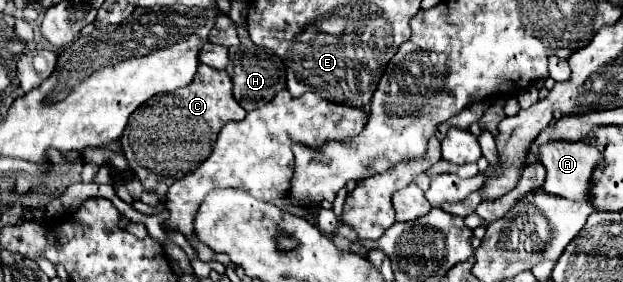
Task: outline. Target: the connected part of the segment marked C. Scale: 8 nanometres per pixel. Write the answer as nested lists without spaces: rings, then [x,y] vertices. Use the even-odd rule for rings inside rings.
[[[201,64],[193,84],[177,88],[169,94],[157,94],[131,114],[121,134],[123,154],[143,188],[157,190],[159,198],[165,200],[165,192],[175,180],[193,172],[203,160],[207,160],[221,126],[231,120],[241,120],[243,116],[245,110],[233,98],[229,74],[225,70],[215,70]],[[175,126],[183,128],[181,138],[169,138],[169,130]]]

